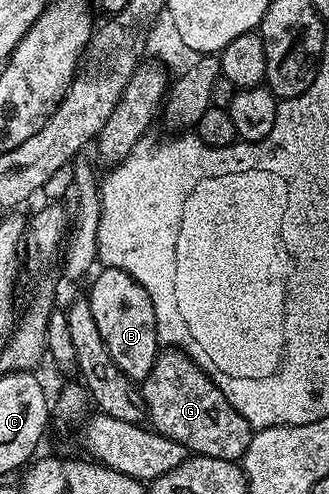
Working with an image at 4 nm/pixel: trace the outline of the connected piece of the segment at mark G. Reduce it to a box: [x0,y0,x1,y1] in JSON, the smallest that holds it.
[141,349,252,460]

